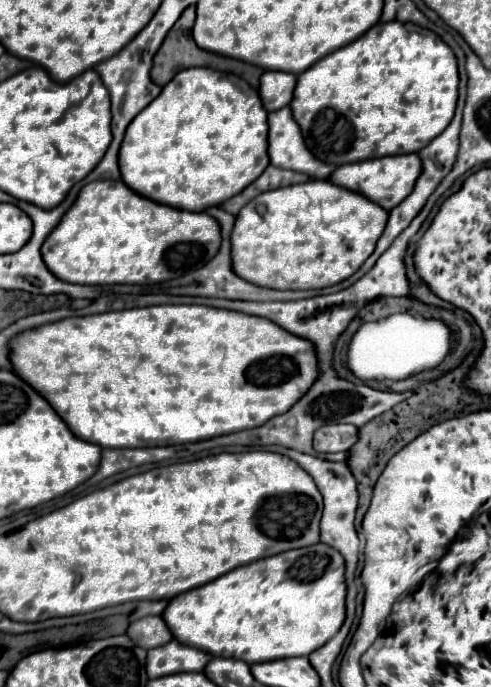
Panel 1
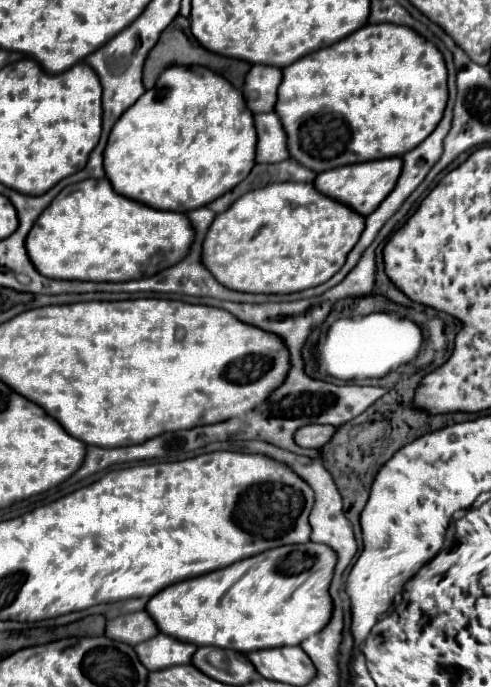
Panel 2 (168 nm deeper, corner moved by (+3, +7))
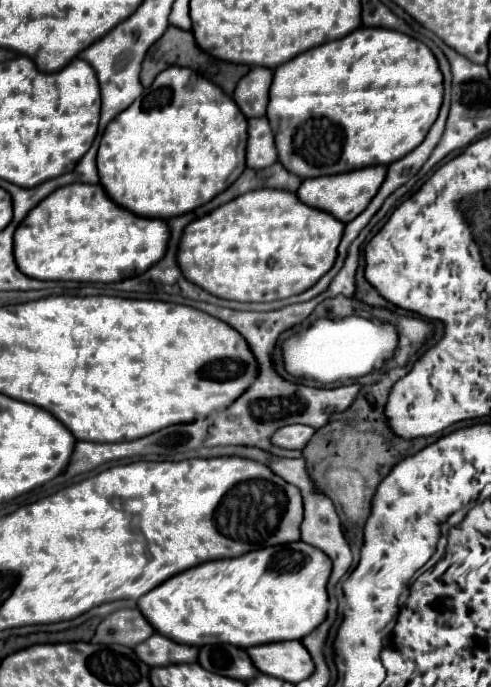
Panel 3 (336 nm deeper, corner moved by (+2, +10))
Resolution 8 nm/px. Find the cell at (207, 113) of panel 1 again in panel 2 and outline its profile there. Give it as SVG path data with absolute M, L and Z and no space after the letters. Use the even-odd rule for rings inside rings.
M168 67L156 81L156 85L146 91L114 125L114 129L110 131L108 137L108 145L104 149L104 171L106 177L110 179L110 183L114 185L116 193L122 193L124 197L130 197L142 205L150 205L152 209L162 209L162 211L174 211L174 213L188 213L192 209L204 207L208 203L212 203L214 199L222 197L224 193L228 193L230 189L234 189L242 179L246 179L246 175L250 173L250 169L254 167L254 155L256 155L256 133L254 133L254 117L252 113L246 109L246 103L242 101L242 93L236 91L224 77L212 73L206 67Z

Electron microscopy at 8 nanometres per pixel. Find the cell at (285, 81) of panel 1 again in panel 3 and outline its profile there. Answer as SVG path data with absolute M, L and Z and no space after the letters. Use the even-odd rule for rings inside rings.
M255 66L249 74L245 74L239 80L233 98L247 118L265 116L271 82L273 82L273 70L263 66Z

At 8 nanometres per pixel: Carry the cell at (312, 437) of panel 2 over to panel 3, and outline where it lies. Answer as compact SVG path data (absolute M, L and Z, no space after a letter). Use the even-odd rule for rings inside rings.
M295 424L295 426L285 426L283 430L277 430L271 440L281 448L289 448L289 450L299 448L301 450L307 446L307 442L311 440L313 434L315 434L315 428Z

